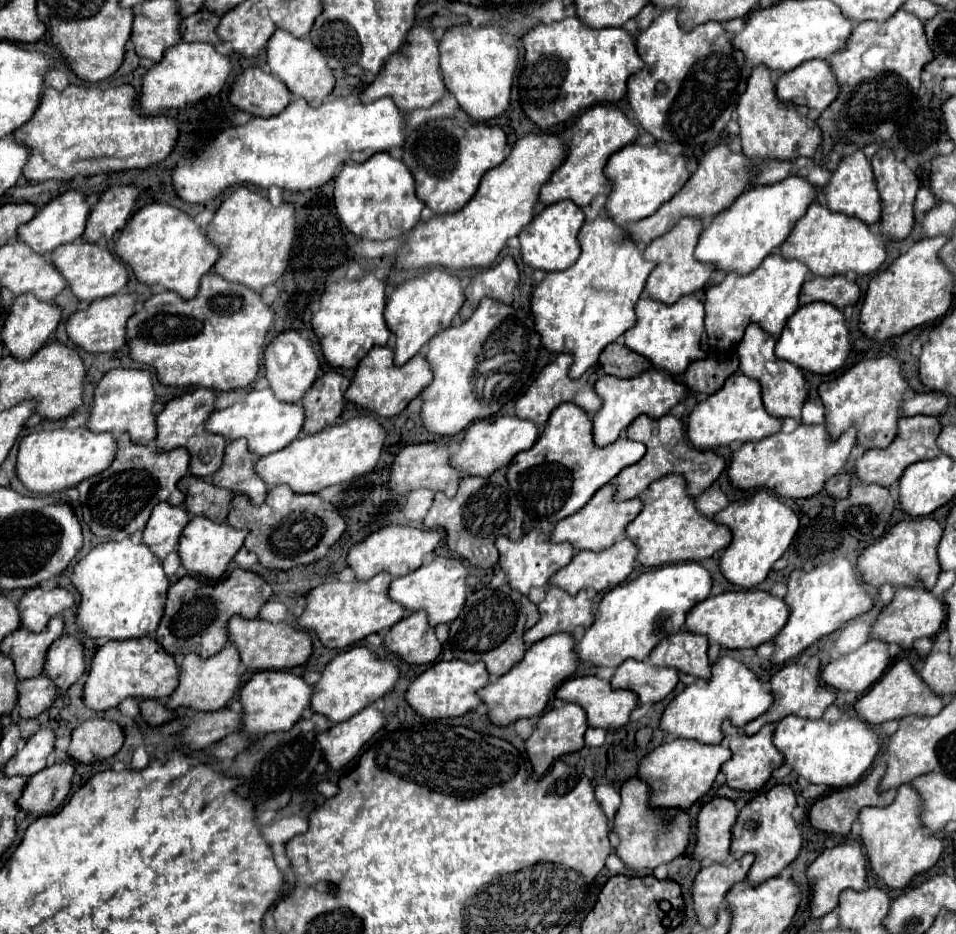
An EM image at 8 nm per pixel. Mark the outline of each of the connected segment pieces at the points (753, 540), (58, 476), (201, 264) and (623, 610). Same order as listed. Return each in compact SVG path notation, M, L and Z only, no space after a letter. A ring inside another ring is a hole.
M758 491L746 501L730 503L726 509L716 513L714 519L718 525L726 525L732 531L732 543L726 547L720 559L720 571L732 585L740 589L752 589L766 579L768 571L788 549L798 529L798 517L794 511L782 505L768 491Z
M86 427L78 429L56 429L30 433L20 441L16 475L22 485L32 493L56 493L78 485L80 481L104 471L116 455L116 439L112 433L92 433Z
M150 203L136 211L116 239L114 251L134 271L140 283L162 285L182 299L192 299L196 295L202 275L212 269L220 255L216 245L208 245L208 237L192 217L166 203Z
M690 561L656 567L634 581L616 585L602 597L594 623L574 645L578 661L612 669L626 659L644 661L664 637L670 637L684 627L686 613L708 597L710 587L710 573L702 565Z

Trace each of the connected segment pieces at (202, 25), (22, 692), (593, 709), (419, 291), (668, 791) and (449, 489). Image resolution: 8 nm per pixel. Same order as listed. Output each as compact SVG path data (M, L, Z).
M198 11L180 23L182 41L202 41L202 43L210 43L216 47L222 43L220 37L216 35L218 23L220 23L220 17L206 13L206 11Z
M46 675L20 681L16 689L18 689L18 713L22 719L38 717L42 711L50 709L54 697L58 695L56 685Z
M594 675L574 677L574 679L564 681L556 691L556 699L566 701L566 703L578 703L586 711L588 725L600 727L600 729L606 729L606 731L614 731L614 729L624 727L630 721L632 709L638 705L634 693L630 693L628 689L612 689L610 681L602 681Z
M430 269L428 273L396 287L394 293L388 297L388 303L384 309L386 325L396 335L396 347L394 347L396 365L404 365L408 359L420 353L422 347L438 331L446 329L456 317L456 313L460 311L462 303L464 303L464 293L462 293L460 279L444 269Z
M674 739L650 751L638 763L638 777L650 787L650 807L674 807L688 809L696 799L700 799L712 787L720 767L730 759L730 749L726 745L700 745L698 741Z
M420 443L420 445L406 445L394 459L392 469L390 469L390 479L388 479L388 489L402 495L406 491L414 489L432 489L432 491L442 491L446 497L456 495L456 487L460 483L460 473L450 467L448 463L450 453L446 445L442 443Z

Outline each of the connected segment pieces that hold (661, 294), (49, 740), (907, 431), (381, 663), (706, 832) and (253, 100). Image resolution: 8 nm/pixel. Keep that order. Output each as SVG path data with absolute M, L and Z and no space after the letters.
M684 217L668 233L664 233L662 237L658 237L646 245L644 259L650 259L652 263L656 263L654 271L650 273L650 277L646 281L648 297L662 301L666 305L672 305L682 295L696 293L698 289L702 289L706 285L706 281L710 279L710 273L714 273L714 267L710 267L706 263L698 263L694 259L694 247L700 237L700 231L702 231L702 223L698 219Z
M42 729L36 735L32 735L26 745L16 753L4 767L4 775L22 775L30 777L32 773L38 773L46 767L46 759L50 751L54 749L54 733L52 729Z
M916 415L916 417L900 417L898 419L898 433L894 441L886 449L868 449L860 459L856 459L856 475L862 483L876 483L882 487L892 487L902 477L904 469L916 461L934 459L940 455L936 445L936 437L940 433L940 423L936 417Z
M352 647L348 651L338 653L324 667L318 683L314 683L310 709L314 713L322 713L324 717L328 717L330 723L342 723L344 719L356 715L356 711L362 711L364 707L372 705L376 699L384 697L394 687L398 677L400 671L390 659L378 659L366 647Z
M712 799L696 815L696 845L692 857L698 861L726 863L730 859L730 829L738 809L730 799Z
M250 67L234 79L230 103L254 117L272 117L290 103L290 91L274 75Z

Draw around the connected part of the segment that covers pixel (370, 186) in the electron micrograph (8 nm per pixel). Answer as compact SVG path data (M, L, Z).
M376 153L364 163L348 163L334 183L334 207L348 231L360 239L384 241L408 233L418 221L422 203L414 193L414 179L400 159Z

